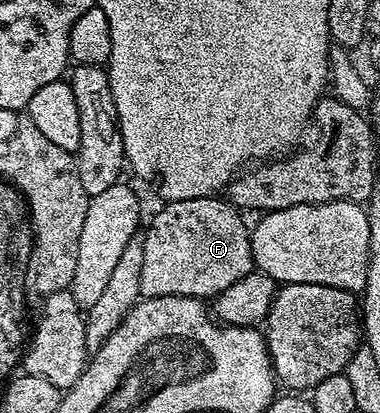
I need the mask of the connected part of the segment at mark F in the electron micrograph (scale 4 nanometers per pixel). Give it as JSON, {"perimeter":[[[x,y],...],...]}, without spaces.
{"perimeter":[[[218,195],[173,200],[162,205],[164,208],[145,228],[145,259],[142,260],[140,297],[161,298],[162,296],[197,296],[214,298],[220,292],[245,278],[255,268],[251,249],[251,228],[243,221],[244,213],[230,200]]]}

